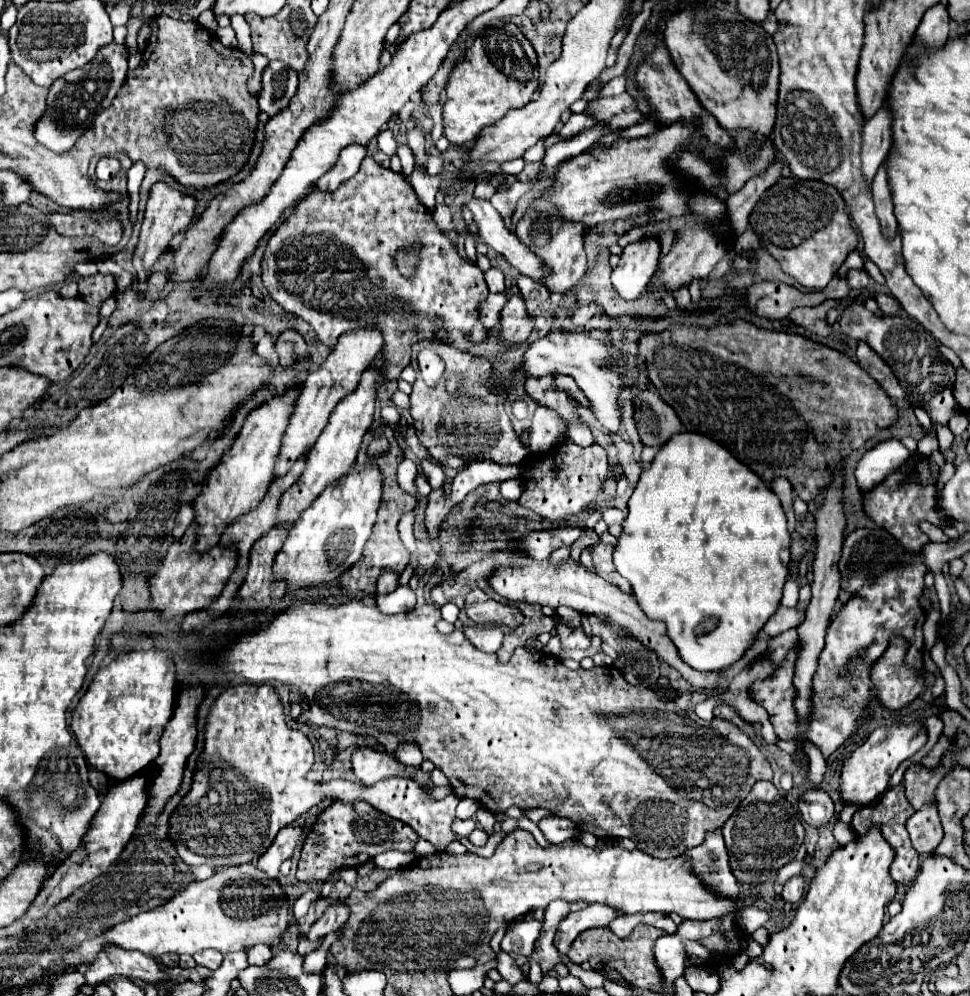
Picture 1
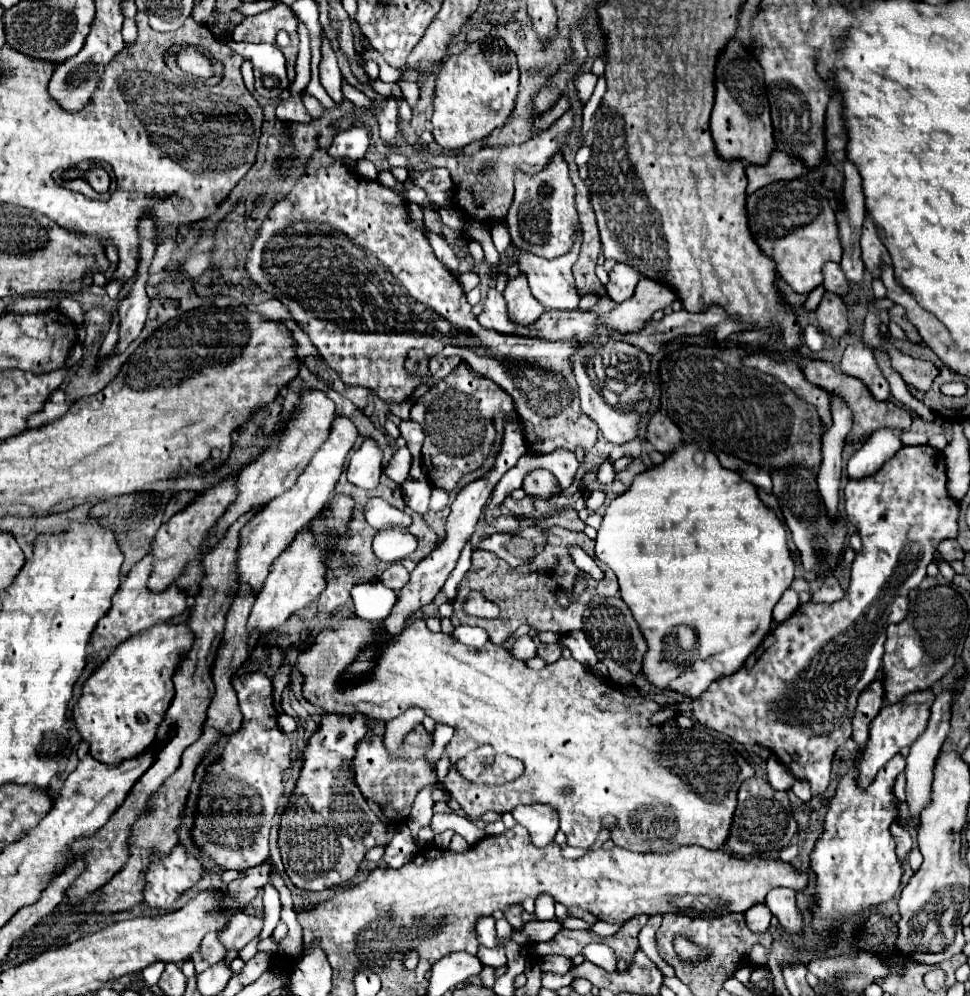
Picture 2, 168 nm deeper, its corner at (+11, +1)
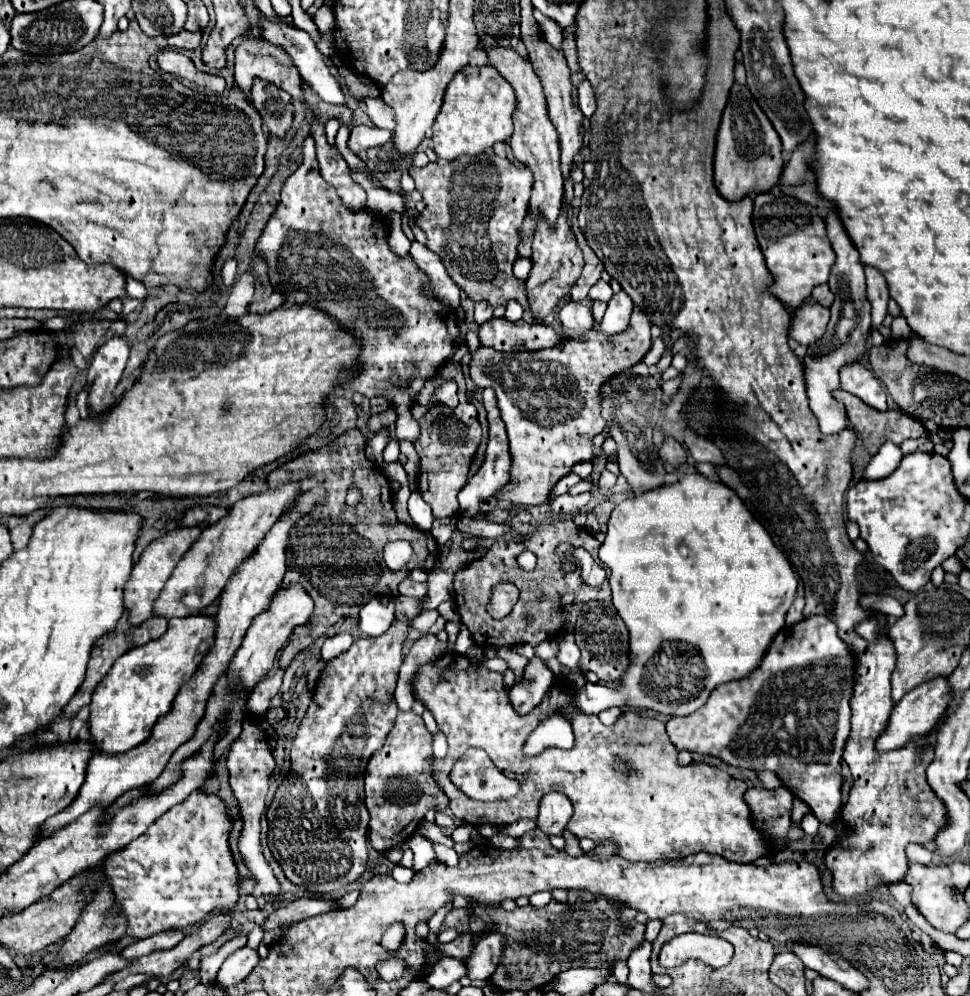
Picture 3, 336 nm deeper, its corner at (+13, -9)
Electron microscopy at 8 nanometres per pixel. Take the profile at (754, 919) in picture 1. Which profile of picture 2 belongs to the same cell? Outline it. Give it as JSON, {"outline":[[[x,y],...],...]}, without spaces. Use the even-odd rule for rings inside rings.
{"outline":[[[774,888],[766,896],[766,906],[778,918],[780,926],[790,934],[804,934],[804,916],[796,906],[796,892],[790,888]]]}

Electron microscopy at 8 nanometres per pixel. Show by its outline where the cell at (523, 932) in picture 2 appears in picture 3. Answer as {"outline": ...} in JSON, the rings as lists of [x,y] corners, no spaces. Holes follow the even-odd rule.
{"outline":[[[494,930],[474,944],[472,956],[466,960],[468,978],[488,980],[494,974],[494,968],[500,964],[502,956],[504,956],[504,936]]]}

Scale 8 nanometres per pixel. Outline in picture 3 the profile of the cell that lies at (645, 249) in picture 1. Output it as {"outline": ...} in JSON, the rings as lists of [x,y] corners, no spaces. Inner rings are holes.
{"outline":[[[624,290],[614,294],[612,300],[608,302],[606,314],[604,314],[602,322],[600,322],[600,330],[604,334],[618,334],[618,332],[622,332],[628,326],[628,322],[630,322],[632,308],[634,308],[634,304],[632,304],[630,296]]]}

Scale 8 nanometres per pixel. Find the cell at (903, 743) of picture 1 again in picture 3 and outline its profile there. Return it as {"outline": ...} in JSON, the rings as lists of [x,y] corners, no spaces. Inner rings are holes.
{"outline":[[[938,678],[938,680],[930,680],[920,684],[918,688],[914,688],[912,692],[908,692],[892,710],[888,724],[882,732],[882,736],[876,740],[876,752],[890,752],[890,750],[898,750],[904,748],[904,744],[908,744],[908,740],[916,738],[916,736],[924,736],[928,734],[934,724],[938,722],[938,718],[946,712],[950,700],[950,688],[948,688],[948,680],[946,678]]]}

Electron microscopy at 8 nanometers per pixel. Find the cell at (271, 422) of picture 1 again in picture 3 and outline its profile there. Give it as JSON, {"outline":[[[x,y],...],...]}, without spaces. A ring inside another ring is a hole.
{"outline":[[[192,526],[192,528],[176,528],[166,532],[164,536],[156,538],[152,544],[148,544],[138,560],[138,564],[134,566],[130,580],[124,586],[124,604],[130,610],[128,620],[132,624],[142,624],[144,620],[148,620],[152,616],[152,606],[162,590],[162,586],[166,584],[166,580],[170,578],[174,566],[180,562],[180,558],[186,554],[186,550],[196,542],[196,538],[200,536],[204,526]]]}

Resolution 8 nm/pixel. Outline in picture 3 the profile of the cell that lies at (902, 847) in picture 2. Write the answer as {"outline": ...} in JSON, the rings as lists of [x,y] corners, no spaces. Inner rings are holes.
{"outline":[[[912,844],[906,848],[906,854],[908,854],[908,860],[910,862],[922,862],[922,864],[930,864],[932,862],[932,852],[926,850],[924,846],[920,844]]]}

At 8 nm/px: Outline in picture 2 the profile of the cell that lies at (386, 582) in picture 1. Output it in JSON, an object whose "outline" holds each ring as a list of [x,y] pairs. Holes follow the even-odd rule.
{"outline":[[[398,562],[398,564],[392,564],[382,576],[380,576],[380,582],[388,588],[392,588],[394,592],[398,592],[406,582],[410,580],[410,572]]]}

